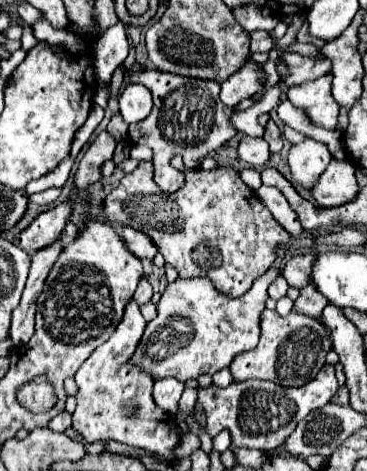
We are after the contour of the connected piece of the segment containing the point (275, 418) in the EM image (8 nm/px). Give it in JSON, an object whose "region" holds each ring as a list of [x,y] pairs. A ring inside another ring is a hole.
{"region":[[[325,365],[319,375],[303,385],[303,387],[279,387],[271,381],[247,381],[247,383],[231,383],[229,387],[221,389],[209,385],[199,389],[199,403],[207,415],[207,433],[215,437],[219,431],[229,429],[231,433],[231,449],[247,447],[259,451],[275,449],[291,431],[295,431],[297,423],[307,417],[311,411],[327,405],[337,391],[337,379],[333,365]]]}

